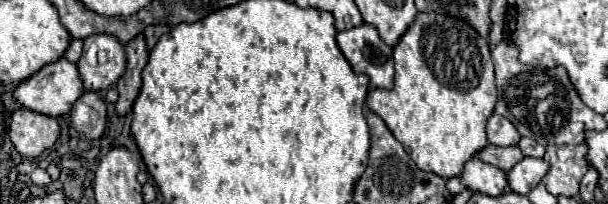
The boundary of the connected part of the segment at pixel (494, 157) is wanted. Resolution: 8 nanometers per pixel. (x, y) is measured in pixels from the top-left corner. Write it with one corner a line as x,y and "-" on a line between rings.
487,144
483,150
479,150
475,154
475,158
487,162
487,164
493,164
497,168
501,168
503,172
509,172
521,158
521,150
519,146
507,146
507,148
501,148
501,146
493,146
493,144

